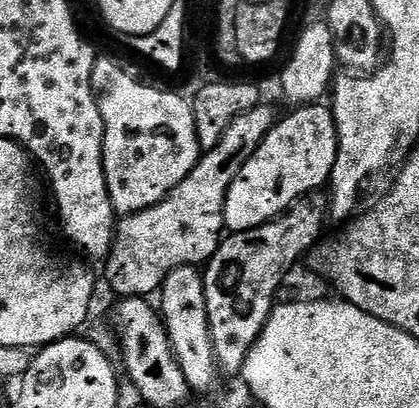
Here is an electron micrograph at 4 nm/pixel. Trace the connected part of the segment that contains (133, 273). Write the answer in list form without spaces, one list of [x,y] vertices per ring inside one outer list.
[[[260,104],[256,108],[244,112],[244,116],[236,116],[236,120],[232,120],[232,125],[228,127],[228,132],[224,132],[220,144],[216,144],[216,148],[205,151],[199,157],[196,168],[192,168],[192,172],[188,172],[188,176],[184,180],[180,180],[180,184],[176,184],[173,192],[164,200],[160,200],[160,204],[156,204],[152,208],[144,208],[144,212],[125,215],[117,223],[114,232],[114,248],[110,251],[105,265],[107,264],[106,278],[118,296],[146,298],[153,290],[154,293],[161,291],[163,280],[176,268],[181,266],[201,267],[209,262],[211,256],[218,251],[218,245],[222,243],[226,230],[224,204],[228,196],[228,188],[232,184],[232,180],[236,180],[240,168],[244,168],[244,164],[248,164],[248,160],[254,155],[256,148],[260,148],[264,136],[268,136],[268,132],[276,121],[273,108],[266,105]]]

